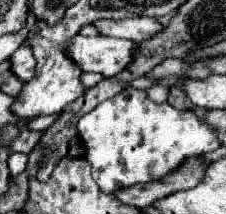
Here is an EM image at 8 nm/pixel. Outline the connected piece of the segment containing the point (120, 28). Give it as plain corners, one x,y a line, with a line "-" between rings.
132,17
132,19
124,19
124,21
96,21
94,23
96,29
100,31
100,35
106,37
122,37
122,39
130,39
134,43
138,41
146,41
148,37
154,37
154,33
158,33
158,29
162,29
162,23
150,17

